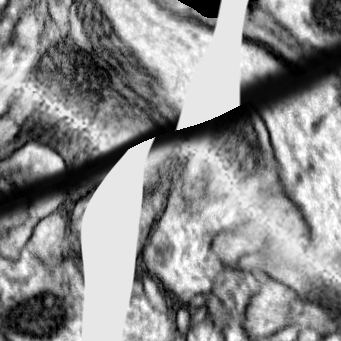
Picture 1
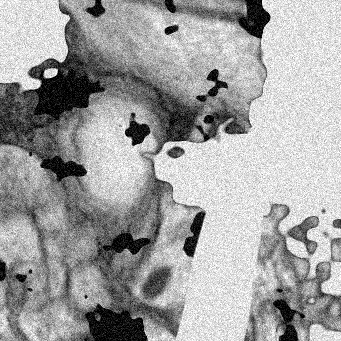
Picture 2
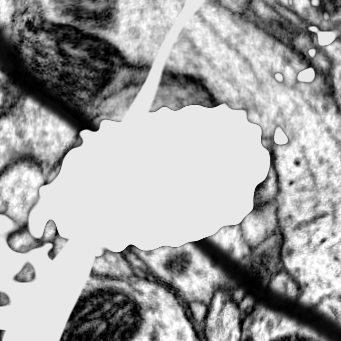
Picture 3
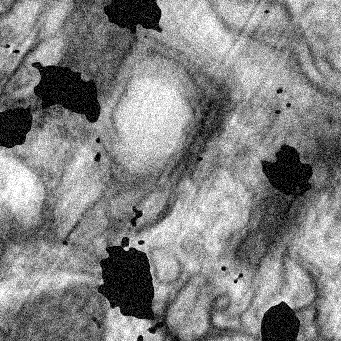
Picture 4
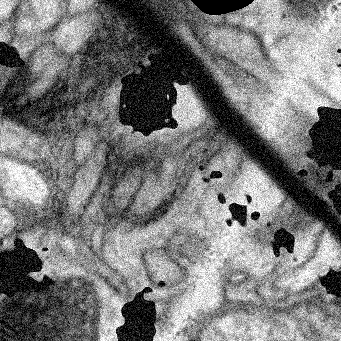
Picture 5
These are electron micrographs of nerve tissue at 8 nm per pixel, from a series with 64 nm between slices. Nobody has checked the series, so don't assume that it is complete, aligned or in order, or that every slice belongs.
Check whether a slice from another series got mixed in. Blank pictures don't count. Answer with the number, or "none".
none

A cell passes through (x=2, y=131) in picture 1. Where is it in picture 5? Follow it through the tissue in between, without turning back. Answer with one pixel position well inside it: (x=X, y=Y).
(x=45, y=71)

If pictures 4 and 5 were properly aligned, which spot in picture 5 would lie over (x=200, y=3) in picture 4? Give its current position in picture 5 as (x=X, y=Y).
(x=181, y=28)

